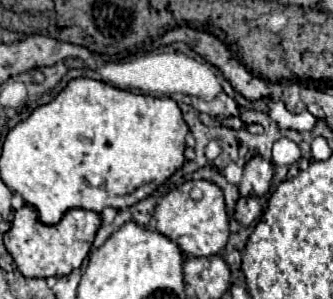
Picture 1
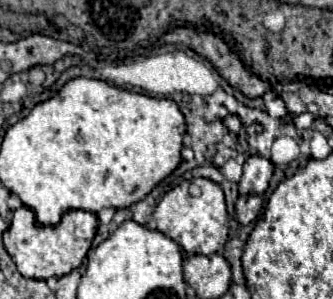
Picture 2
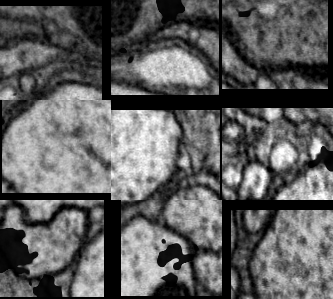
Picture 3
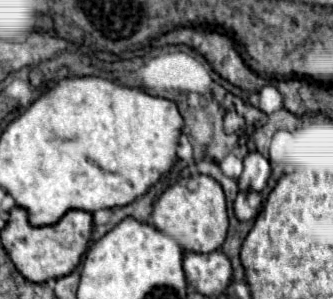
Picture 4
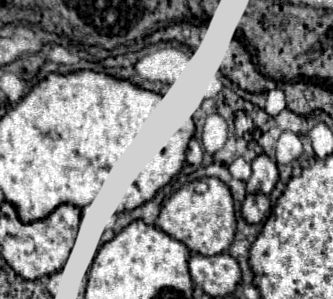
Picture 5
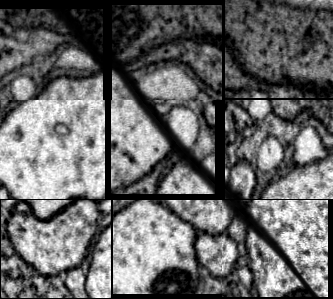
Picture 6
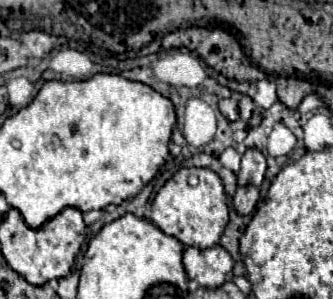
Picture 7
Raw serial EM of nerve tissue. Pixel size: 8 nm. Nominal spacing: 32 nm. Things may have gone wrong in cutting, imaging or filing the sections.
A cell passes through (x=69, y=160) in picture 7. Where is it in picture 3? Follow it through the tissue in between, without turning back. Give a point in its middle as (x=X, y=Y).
(x=90, y=140)

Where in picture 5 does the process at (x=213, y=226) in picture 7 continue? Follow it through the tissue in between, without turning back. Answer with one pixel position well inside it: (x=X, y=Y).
(x=204, y=220)

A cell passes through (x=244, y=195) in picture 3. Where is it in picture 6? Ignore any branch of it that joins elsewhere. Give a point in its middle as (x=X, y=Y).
(x=242, y=183)

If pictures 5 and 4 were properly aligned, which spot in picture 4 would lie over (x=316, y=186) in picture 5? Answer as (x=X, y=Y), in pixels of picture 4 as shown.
(x=307, y=181)

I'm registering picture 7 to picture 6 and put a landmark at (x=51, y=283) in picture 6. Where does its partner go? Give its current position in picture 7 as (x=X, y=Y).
(x=42, y=292)

